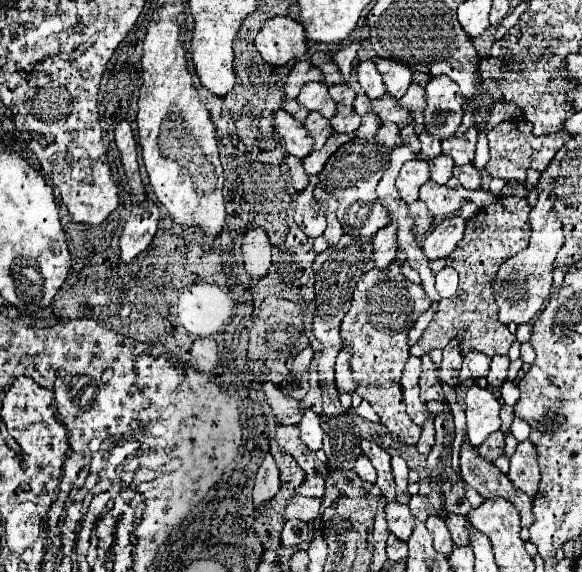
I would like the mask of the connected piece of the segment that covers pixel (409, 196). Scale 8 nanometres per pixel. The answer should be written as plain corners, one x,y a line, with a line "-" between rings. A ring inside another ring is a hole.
410,160
402,166
400,176
396,180
396,188
406,204
418,200
420,186
430,180
430,166
426,160

